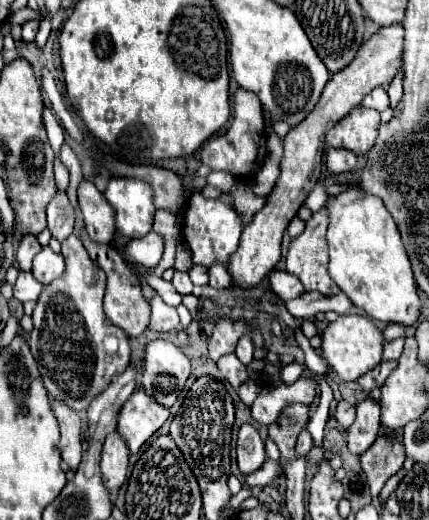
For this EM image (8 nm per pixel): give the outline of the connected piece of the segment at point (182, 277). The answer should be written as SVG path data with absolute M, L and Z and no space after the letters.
M176 270L176 272L174 272L174 278L172 278L172 284L176 286L176 290L178 290L180 294L192 294L194 284L190 282L188 272L180 272L180 270Z

